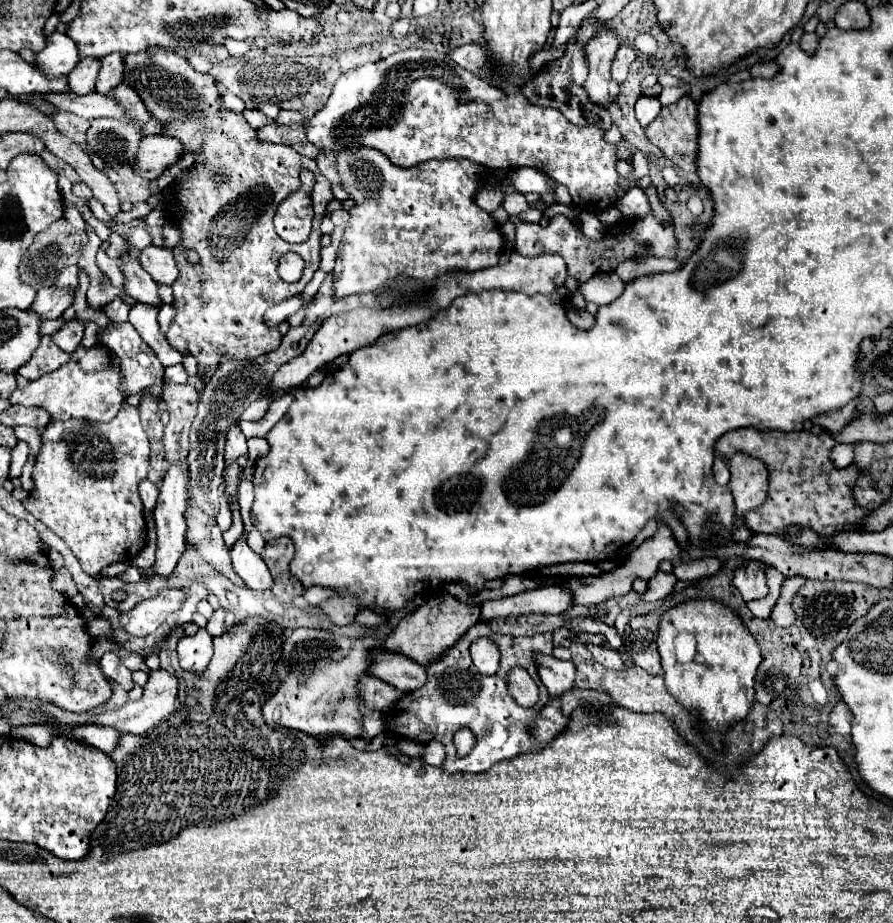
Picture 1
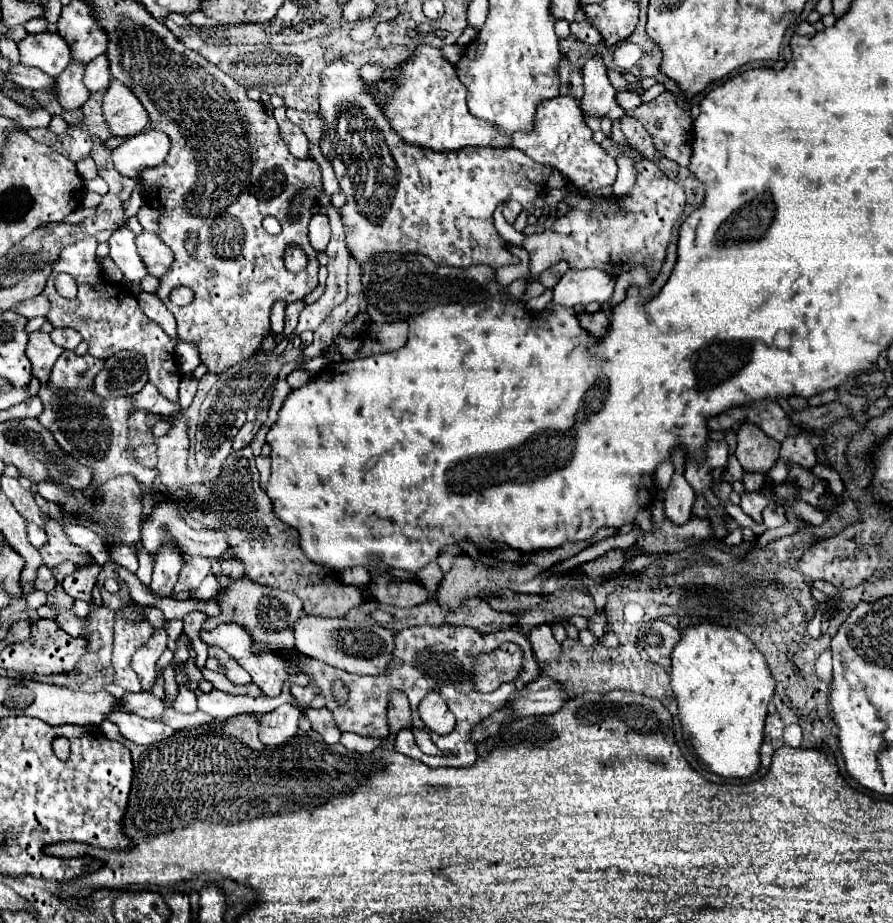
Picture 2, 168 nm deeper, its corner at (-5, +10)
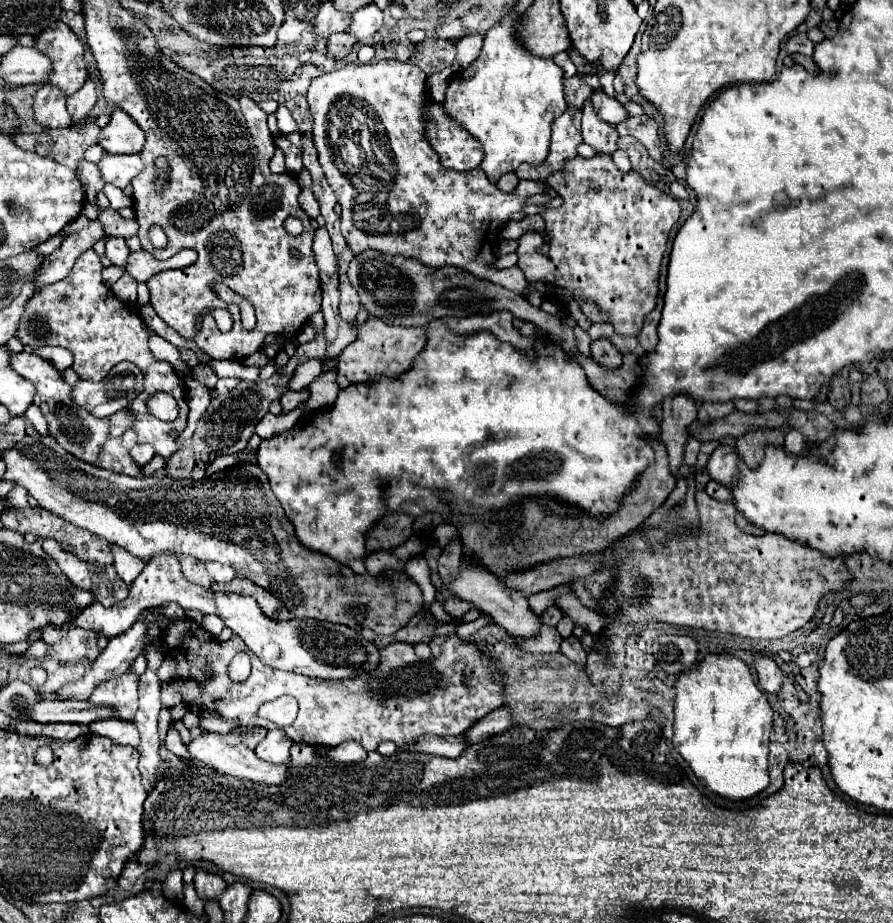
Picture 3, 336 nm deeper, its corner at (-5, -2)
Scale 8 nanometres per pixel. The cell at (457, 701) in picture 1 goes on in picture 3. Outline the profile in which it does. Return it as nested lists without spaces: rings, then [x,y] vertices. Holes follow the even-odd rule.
[[[184,620],[184,622],[174,622],[170,626],[170,630],[162,636],[162,646],[166,650],[166,654],[170,654],[172,658],[178,660],[178,668],[176,674],[178,678],[196,678],[196,680],[204,680],[202,684],[202,698],[196,704],[190,704],[194,712],[202,712],[206,710],[216,710],[220,712],[224,718],[238,718],[242,726],[264,726],[264,728],[272,728],[270,720],[258,718],[258,706],[270,700],[276,700],[282,694],[290,694],[298,700],[298,716],[296,722],[292,726],[286,726],[284,732],[288,734],[290,740],[294,742],[308,742],[312,746],[338,746],[342,742],[354,740],[364,744],[366,750],[376,750],[382,742],[390,740],[394,742],[398,748],[410,752],[410,744],[418,742],[422,736],[426,734],[436,734],[436,736],[448,736],[448,734],[464,734],[468,728],[472,728],[470,724],[476,724],[478,720],[482,720],[486,714],[490,714],[492,710],[500,708],[504,704],[504,670],[498,668],[498,664],[494,660],[488,660],[488,656],[484,656],[484,652],[480,652],[478,644],[466,642],[458,636],[434,636],[428,646],[432,650],[432,656],[428,660],[420,660],[414,652],[414,644],[410,642],[394,642],[388,644],[382,652],[380,652],[380,666],[376,672],[370,674],[362,674],[356,678],[346,678],[346,680],[320,680],[320,678],[308,678],[308,676],[300,676],[294,672],[280,672],[276,668],[268,668],[266,664],[260,664],[260,660],[256,660],[256,656],[250,654],[252,658],[252,674],[244,680],[244,682],[234,682],[228,678],[228,664],[232,662],[232,658],[238,652],[248,652],[246,644],[238,638],[232,636],[228,640],[228,644],[220,644],[216,642],[208,632],[202,630],[202,626]],[[188,628],[188,632],[186,632]],[[202,672],[214,672],[210,678],[204,678]],[[462,676],[468,676],[468,684],[470,688],[466,688],[462,684]]]

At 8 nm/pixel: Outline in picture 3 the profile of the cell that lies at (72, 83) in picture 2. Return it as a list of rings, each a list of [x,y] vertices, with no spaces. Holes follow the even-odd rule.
[[[44,84],[36,92],[34,116],[44,128],[68,128],[72,124],[72,116],[66,110],[66,94],[50,84]]]

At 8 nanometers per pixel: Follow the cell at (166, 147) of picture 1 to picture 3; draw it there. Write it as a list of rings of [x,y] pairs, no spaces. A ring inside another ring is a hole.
[[[104,154],[102,160],[98,162],[98,168],[102,172],[104,182],[124,190],[132,182],[132,178],[136,178],[142,172],[142,158],[140,154],[128,154],[128,156]]]

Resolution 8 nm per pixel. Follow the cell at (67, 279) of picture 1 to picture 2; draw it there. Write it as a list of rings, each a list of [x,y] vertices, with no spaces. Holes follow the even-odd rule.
[[[88,236],[62,250],[60,258],[54,264],[52,276],[48,276],[46,288],[42,292],[50,300],[50,312],[46,314],[46,320],[54,328],[76,330],[82,336],[82,340],[88,342],[88,354],[98,360],[106,360],[120,350],[134,350],[142,354],[150,368],[150,382],[166,400],[178,402],[178,384],[182,378],[182,372],[174,356],[178,342],[172,340],[156,322],[152,322],[140,310],[134,292],[130,292],[126,286],[110,288],[110,282],[104,278],[96,262],[96,246],[98,246],[96,238]],[[58,272],[68,272],[76,280],[78,294],[74,300],[64,300],[62,296],[58,296],[54,288],[54,276]]]

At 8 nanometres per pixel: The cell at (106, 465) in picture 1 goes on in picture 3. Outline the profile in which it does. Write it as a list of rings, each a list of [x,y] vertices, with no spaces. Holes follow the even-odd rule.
[[[18,352],[12,356],[10,360],[12,368],[24,376],[26,380],[30,380],[36,388],[36,396],[34,396],[34,404],[42,410],[42,414],[46,416],[48,422],[48,432],[56,438],[56,442],[70,452],[72,456],[78,456],[78,460],[84,460],[88,464],[96,464],[96,460],[100,458],[102,446],[108,440],[108,430],[110,430],[110,422],[108,418],[94,418],[90,412],[86,412],[84,408],[80,408],[70,392],[72,386],[66,384],[66,380],[62,378],[62,372],[58,372],[48,360],[32,354],[32,352]]]

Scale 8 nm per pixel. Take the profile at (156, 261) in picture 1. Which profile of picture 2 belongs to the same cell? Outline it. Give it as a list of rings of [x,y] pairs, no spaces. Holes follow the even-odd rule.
[[[142,232],[140,236],[136,236],[136,246],[144,266],[152,276],[164,276],[164,272],[168,272],[174,254],[154,232]]]

